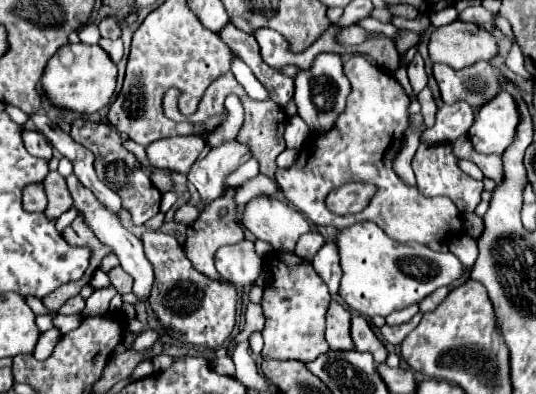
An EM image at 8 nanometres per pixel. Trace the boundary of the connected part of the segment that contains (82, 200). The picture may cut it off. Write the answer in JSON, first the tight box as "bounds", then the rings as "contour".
{"bounds":[67,174,153,302],"contour":[[[75,174],[67,176],[67,188],[69,188],[71,196],[73,196],[75,208],[83,214],[85,222],[91,226],[91,230],[95,232],[95,236],[97,236],[103,244],[107,244],[107,246],[113,248],[115,256],[117,256],[119,262],[121,262],[121,268],[123,268],[127,274],[133,276],[133,280],[135,280],[135,284],[133,284],[133,294],[135,294],[137,298],[141,298],[143,302],[147,302],[149,296],[151,296],[151,288],[153,288],[153,266],[151,266],[149,260],[145,258],[141,240],[135,238],[129,230],[125,230],[125,228],[121,226],[121,220],[119,220],[115,214],[109,214],[109,210],[103,210],[103,206],[101,206],[101,204],[97,202],[97,198],[93,196],[93,192],[87,190],[85,186],[81,186],[81,182],[79,182],[79,178],[77,178]]]}

